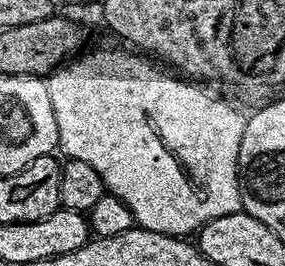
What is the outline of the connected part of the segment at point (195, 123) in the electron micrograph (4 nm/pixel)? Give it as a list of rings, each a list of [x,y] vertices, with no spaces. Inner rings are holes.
[[[102,48],[99,52],[90,52],[87,51],[85,54],[79,55],[77,58],[71,59],[69,63],[65,66],[57,69],[49,77],[48,83],[50,85],[50,97],[52,98],[52,110],[56,114],[56,126],[58,127],[58,143],[60,145],[61,151],[66,151],[65,154],[71,160],[79,160],[80,162],[88,162],[88,166],[92,166],[92,170],[96,170],[96,174],[100,174],[100,178],[104,182],[107,193],[109,195],[120,198],[124,202],[124,206],[128,206],[128,210],[132,210],[134,215],[134,222],[137,227],[147,228],[149,232],[159,232],[165,236],[177,236],[179,238],[189,237],[191,234],[197,233],[202,227],[205,226],[208,222],[212,222],[216,218],[224,218],[228,214],[239,211],[242,208],[242,185],[240,183],[240,173],[238,171],[238,159],[240,158],[240,138],[244,138],[244,126],[247,122],[247,117],[245,115],[241,116],[232,105],[229,104],[226,100],[221,100],[218,96],[209,96],[205,92],[205,87],[199,86],[194,82],[187,82],[185,79],[179,78],[177,75],[171,74],[169,71],[163,70],[161,67],[153,68],[149,64],[151,61],[149,59],[143,58],[141,55],[138,56],[129,56],[126,52],[109,52],[108,49]]]

